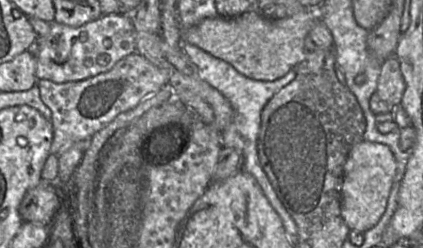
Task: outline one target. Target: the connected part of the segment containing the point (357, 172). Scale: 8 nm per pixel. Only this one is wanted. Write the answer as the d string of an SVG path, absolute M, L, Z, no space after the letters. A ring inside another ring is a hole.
M365 139L350 150L342 181L341 216L350 230L365 232L375 226L384 211L396 172L396 160L391 149Z

